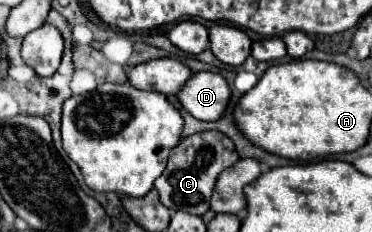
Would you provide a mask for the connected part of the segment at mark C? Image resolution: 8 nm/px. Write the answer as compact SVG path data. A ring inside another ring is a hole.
M206 130L206 132L192 134L188 138L182 138L182 142L170 152L166 170L154 182L160 194L160 202L172 212L182 210L188 214L202 216L208 210L208 200L212 198L220 172L234 166L238 160L240 156L236 152L234 142L218 130Z

